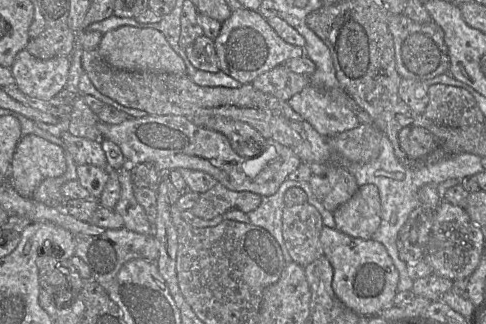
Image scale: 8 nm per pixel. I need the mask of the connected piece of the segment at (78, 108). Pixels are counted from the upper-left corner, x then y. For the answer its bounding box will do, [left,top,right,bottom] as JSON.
[69,94,104,144]

